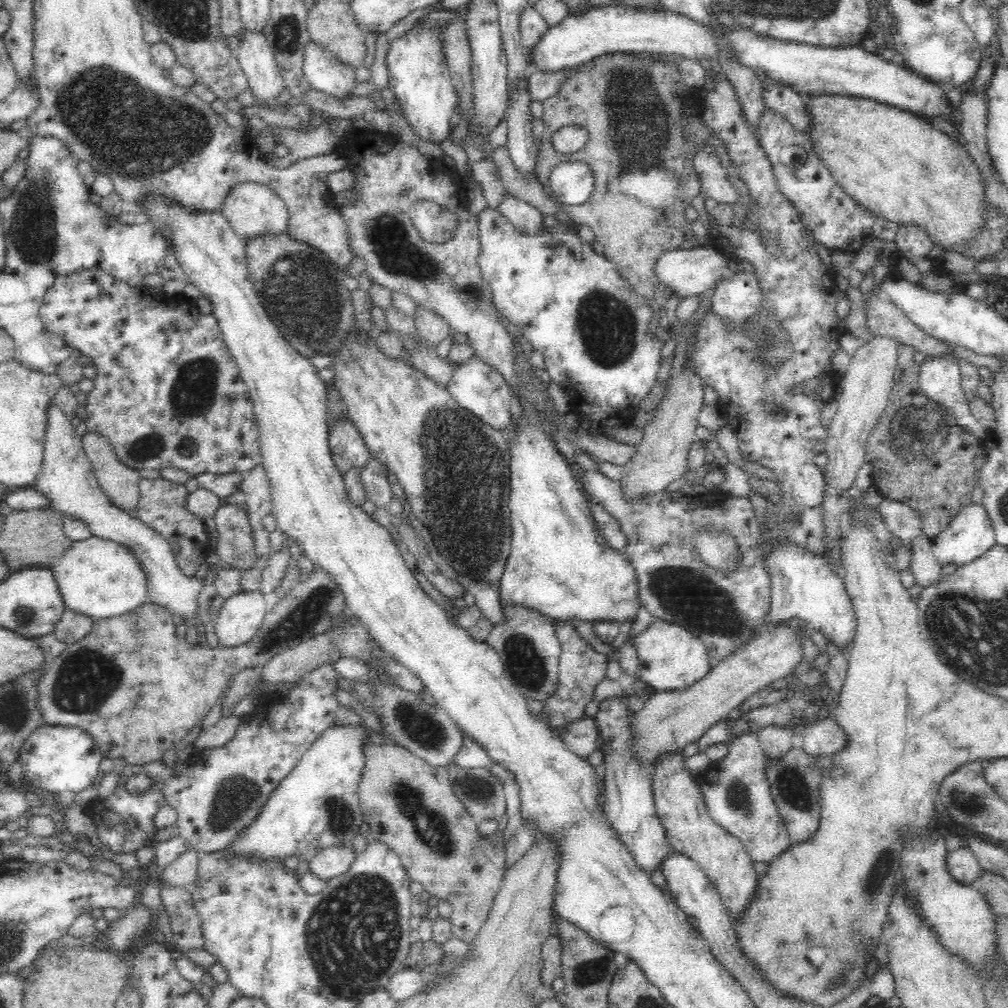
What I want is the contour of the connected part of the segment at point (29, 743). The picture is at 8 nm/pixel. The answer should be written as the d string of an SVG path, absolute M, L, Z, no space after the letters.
M44 725L31 732L26 741L18 748L18 762L22 766L23 777L37 786L51 792L62 794L65 791L75 793L85 789L88 785L95 784L102 773L100 760L103 754L96 742L82 728L68 728L68 726Z

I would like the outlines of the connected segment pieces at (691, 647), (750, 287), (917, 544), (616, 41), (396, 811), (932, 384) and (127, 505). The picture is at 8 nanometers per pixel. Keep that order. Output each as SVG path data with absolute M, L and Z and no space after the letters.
M656 618L647 629L640 634L632 637L629 644L636 651L639 662L639 670L637 676L646 682L650 688L654 688L658 693L681 691L684 688L693 687L700 682L702 678L706 678L710 674L711 667L705 644L688 628L664 621L661 618Z
M738 272L728 273L725 279L721 279L715 285L715 294L712 296L712 312L716 312L724 317L724 320L736 319L741 321L743 318L750 316L756 312L762 304L762 292L760 291L757 277L752 272Z
M922 530L912 539L914 558L912 558L911 572L915 576L916 584L927 587L939 578L941 566L936 564L930 552L931 536Z
M618 3L583 11L572 11L564 20L551 26L532 56L538 69L556 70L591 62L610 54L680 53L690 58L714 58L715 39L708 29L695 24L687 16L666 11L642 11Z
M386 743L382 746L369 744L367 747L366 768L364 777L360 782L359 799L361 804L361 811L363 814L363 821L367 822L370 826L372 839L382 839L388 842L399 854L402 859L402 865L406 868L408 876L414 882L420 882L424 891L428 891L431 896L438 897L440 901L447 902L452 909L451 921L452 932L457 938L471 944L472 941L478 936L482 925L485 924L490 916L490 912L493 908L494 900L502 888L502 883L506 870L508 868L508 856L507 856L507 841L506 832L502 828L497 828L493 833L483 833L479 828L479 820L475 818L472 813L468 812L465 804L456 796L452 789L452 784L449 780L447 765L433 765L428 763L426 759L413 754L408 748L404 746L398 746L391 743Z
M929 357L919 373L920 390L934 404L939 404L948 411L959 427L967 427L970 434L982 438L986 428L970 410L966 391L961 384L958 365L945 358Z
M83 435L81 443L91 473L113 506L128 512L134 509L139 499L138 470L118 458L104 435Z

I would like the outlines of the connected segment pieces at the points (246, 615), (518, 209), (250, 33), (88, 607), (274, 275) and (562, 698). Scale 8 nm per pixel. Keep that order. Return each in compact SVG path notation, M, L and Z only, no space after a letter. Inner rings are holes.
M259 590L231 596L215 619L215 636L221 646L242 646L256 636L267 612L266 600Z
M504 192L502 200L496 206L497 211L503 214L514 226L523 232L534 232L542 226L541 212L530 203Z
M243 24L237 36L232 54L238 59L249 88L261 100L274 102L285 85L263 29L249 29Z
M94 534L84 540L73 540L67 544L59 557L54 558L54 562L46 566L52 571L65 608L90 616L94 620L116 616L148 602L144 569L127 546L113 540L103 539Z
M286 231L248 236L244 242L250 280L259 303L266 310L270 320L302 355L312 358L315 354L329 354L340 344L346 328L354 322L354 306L350 299L350 291L344 285L344 276L339 273L333 260L318 248L314 248L305 241L298 241Z
M555 618L553 629L561 648L557 687L553 693L550 693L550 696L541 700L542 710L540 712L548 718L544 722L546 729L557 738L562 738L564 731L586 717L586 706L595 700L594 694L596 694L598 684L607 678L606 666L611 658L607 654L597 652L590 642L586 642L574 622Z

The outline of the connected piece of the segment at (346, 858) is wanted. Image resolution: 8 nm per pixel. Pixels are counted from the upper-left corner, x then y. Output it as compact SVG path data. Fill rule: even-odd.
M334 844L320 848L309 861L309 866L316 875L328 880L345 873L354 862L355 856L353 844Z

